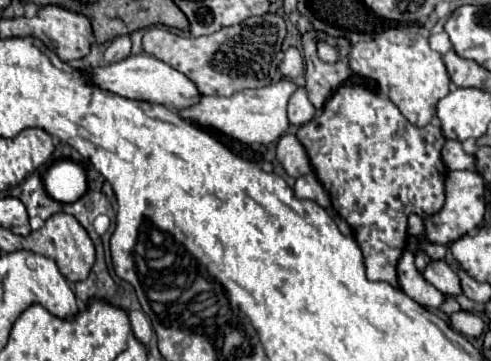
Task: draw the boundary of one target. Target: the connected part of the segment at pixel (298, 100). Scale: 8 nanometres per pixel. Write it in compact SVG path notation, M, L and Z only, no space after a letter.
M299 87L295 91L295 95L291 97L291 105L289 105L289 121L291 121L291 125L299 127L299 125L311 121L315 113L317 113L317 109L307 99L306 90L303 87Z

